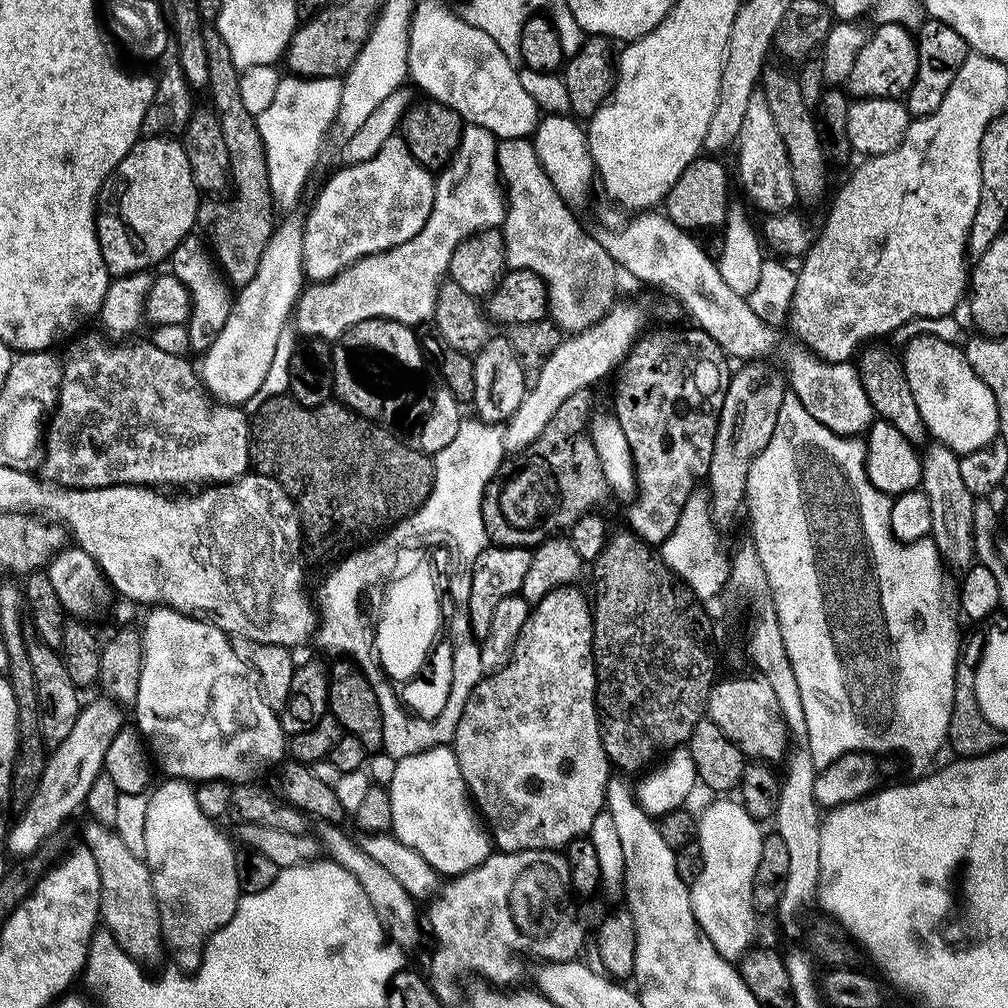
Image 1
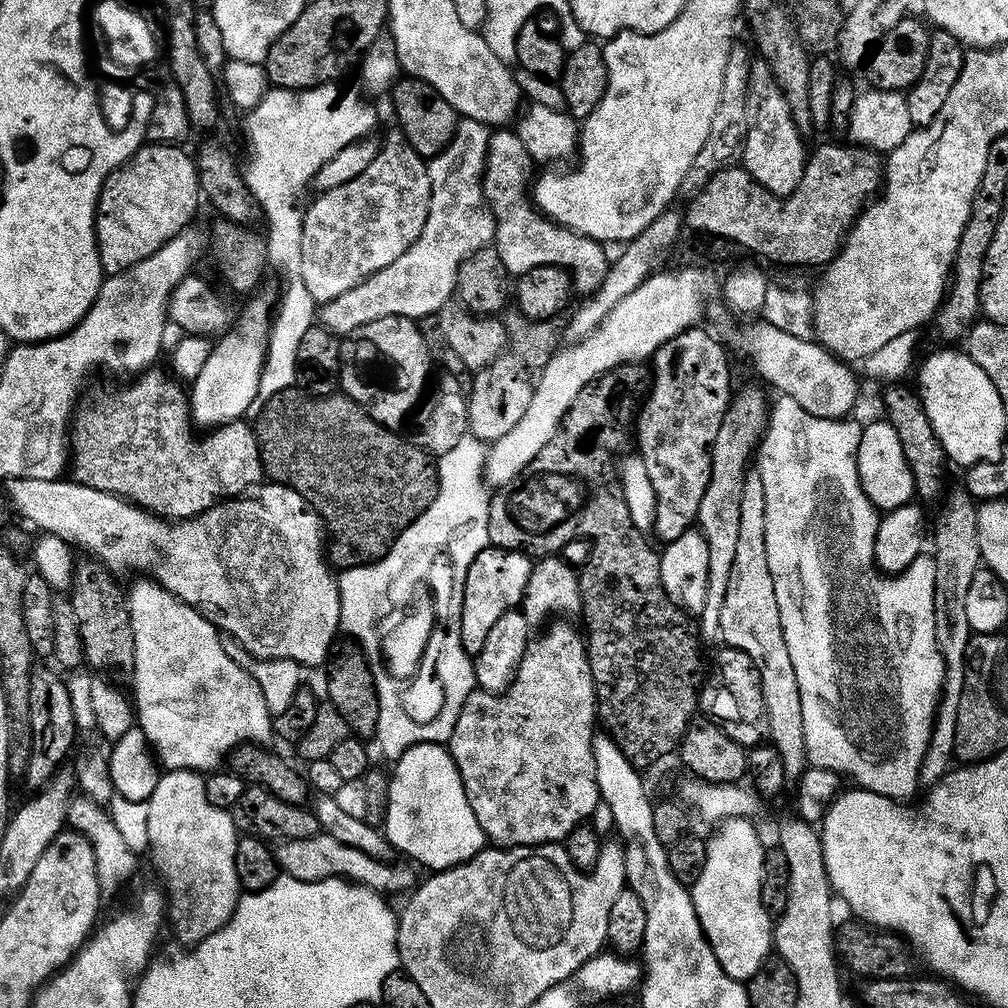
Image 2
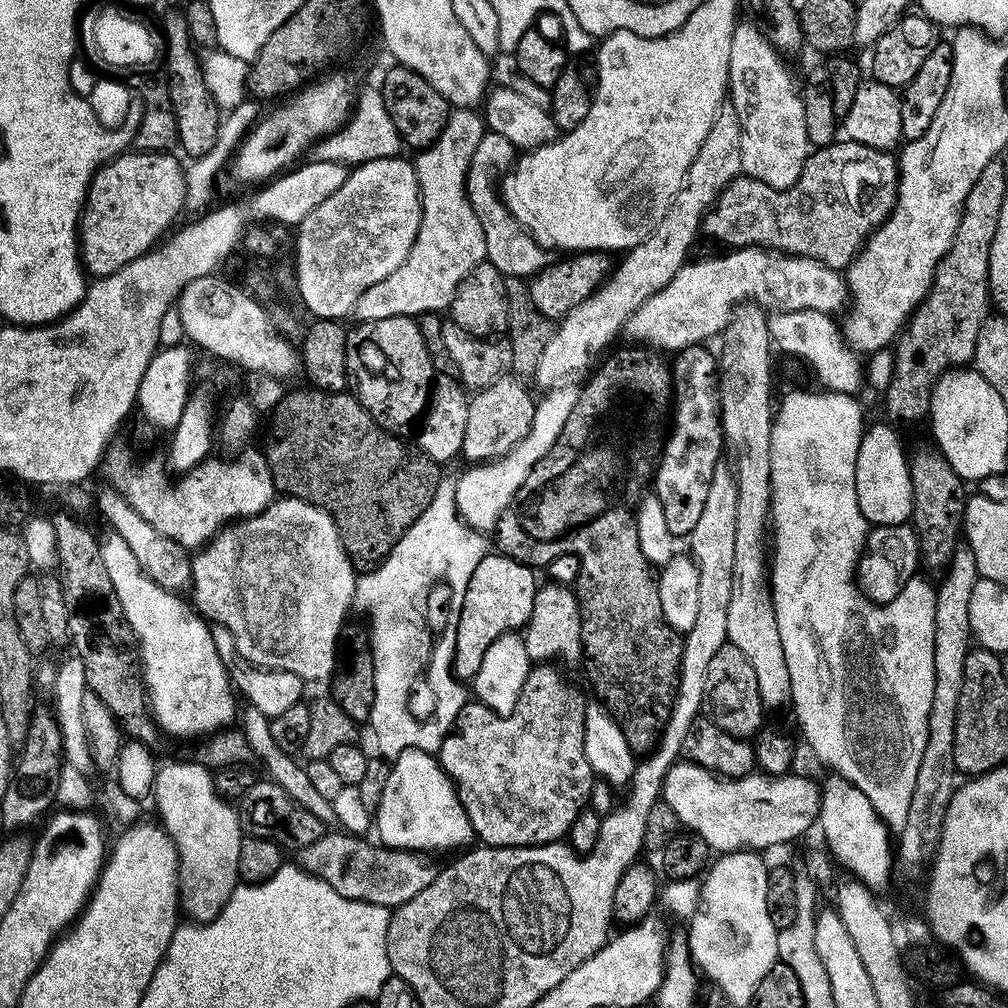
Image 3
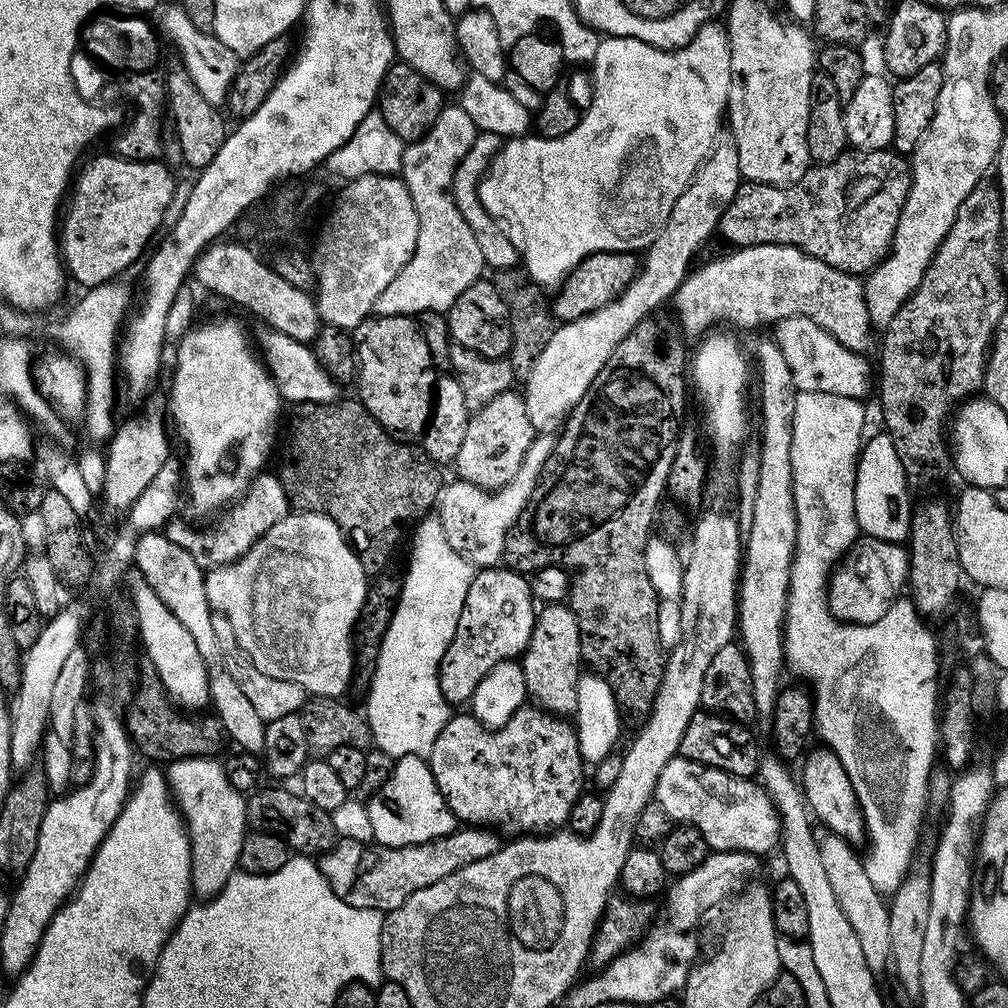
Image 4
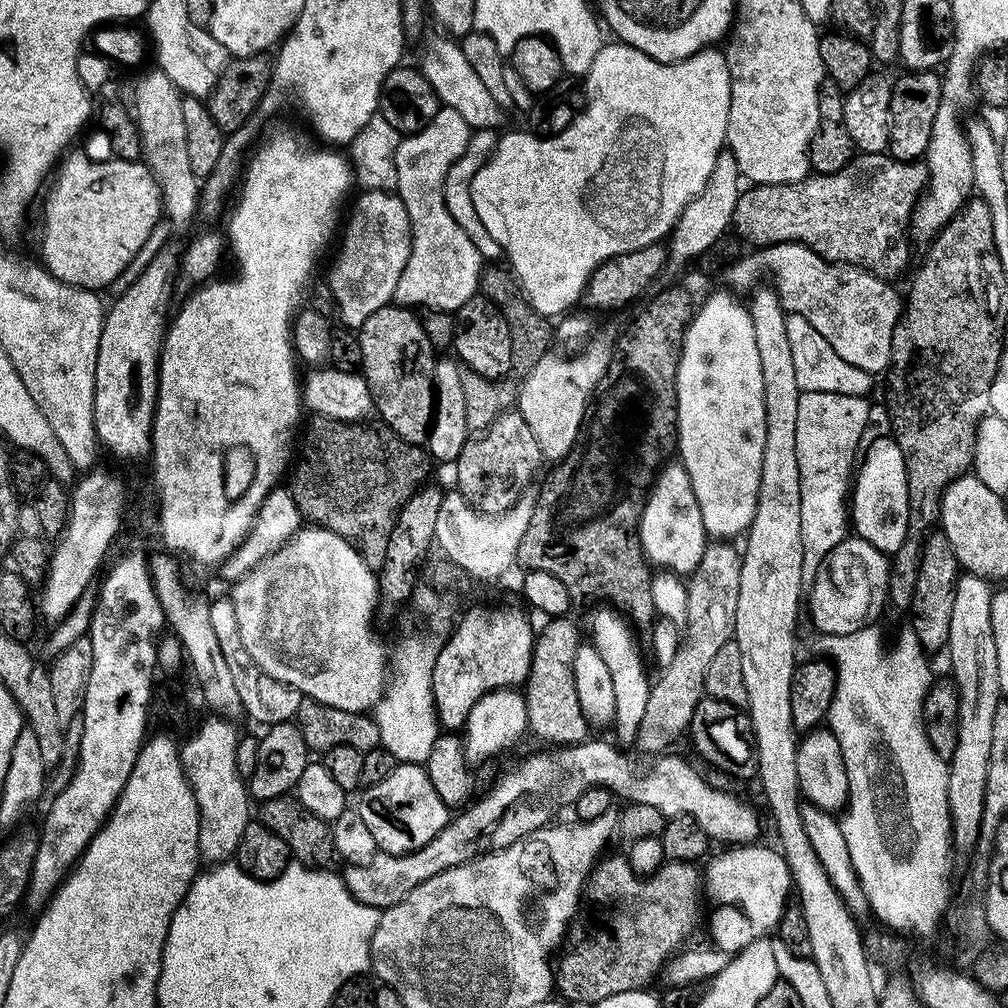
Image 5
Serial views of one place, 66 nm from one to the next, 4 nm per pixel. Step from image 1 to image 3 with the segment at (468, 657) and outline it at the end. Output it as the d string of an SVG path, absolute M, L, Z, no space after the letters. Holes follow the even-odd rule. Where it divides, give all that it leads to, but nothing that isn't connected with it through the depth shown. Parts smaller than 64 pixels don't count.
M428 628L424 632L426 632L426 652L430 652L434 656L434 680L440 682L440 684L436 684L436 692L440 692L440 712L438 712L440 720L430 722L430 728L426 728L426 726L420 728L418 718L414 714L410 714L408 700L404 698L404 690L406 690L404 678L398 676L398 682L390 682L390 684L380 682L382 690L374 690L370 727L372 727L373 734L376 735L376 748L380 751L377 753L384 758L394 758L411 748L433 754L439 753L442 742L447 740L448 733L453 731L458 714L466 703L465 685L453 675L453 644L444 638L444 634L434 634Z

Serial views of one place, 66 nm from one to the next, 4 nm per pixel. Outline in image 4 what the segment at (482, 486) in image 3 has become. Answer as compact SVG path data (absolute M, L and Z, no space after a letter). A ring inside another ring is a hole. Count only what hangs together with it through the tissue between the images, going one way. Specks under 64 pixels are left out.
M537 435L522 460L521 469L504 488L485 491L461 478L456 478L454 482L443 487L436 510L439 512L437 513L439 522L450 544L457 551L466 552L467 560L477 569L490 568L501 563L508 531L525 515L536 484L540 481L540 471L546 466L546 458L550 458L552 453L553 443L551 435ZM460 524L468 526L468 540L462 542Z

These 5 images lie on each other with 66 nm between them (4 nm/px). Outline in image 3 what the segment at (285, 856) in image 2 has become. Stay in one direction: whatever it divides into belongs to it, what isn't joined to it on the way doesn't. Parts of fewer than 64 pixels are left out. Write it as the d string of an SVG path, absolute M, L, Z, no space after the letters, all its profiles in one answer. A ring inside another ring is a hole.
M345 830L325 831L318 842L299 849L298 856L299 867L326 882L326 886L342 894L342 898L389 910L398 909L410 902L410 898L422 894L422 890L434 882L438 871L437 865L432 865L425 853L381 846L376 842L371 844L363 835L352 835Z

